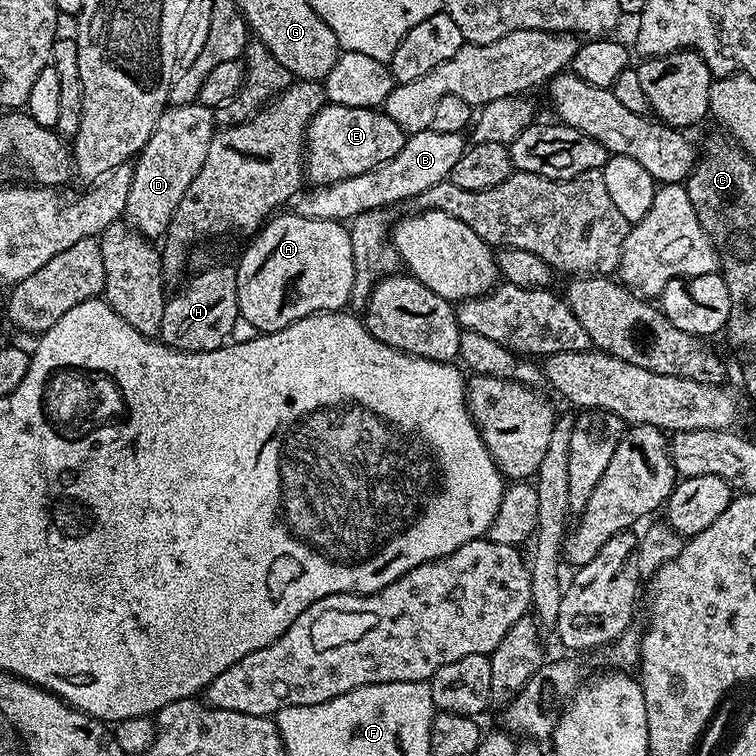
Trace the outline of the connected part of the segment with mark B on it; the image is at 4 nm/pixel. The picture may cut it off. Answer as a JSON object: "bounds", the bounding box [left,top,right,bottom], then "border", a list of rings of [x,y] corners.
{"bounds":[291,127,465,222],"border":[[[430,127],[411,133],[405,139],[402,150],[398,150],[390,162],[382,162],[382,166],[366,170],[366,174],[358,174],[354,178],[309,187],[309,192],[301,191],[291,201],[291,211],[302,218],[350,222],[363,212],[387,209],[387,204],[400,204],[403,200],[415,201],[426,190],[430,190],[430,186],[438,186],[438,182],[451,177],[454,162],[462,158],[465,147],[464,132],[439,132]]]}

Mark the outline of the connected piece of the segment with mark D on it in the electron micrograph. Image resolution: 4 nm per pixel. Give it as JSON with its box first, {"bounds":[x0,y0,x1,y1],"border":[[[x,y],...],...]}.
{"bounds":[126,104,214,238],"border":[[[173,104],[164,109],[146,146],[132,164],[126,216],[143,236],[160,238],[167,233],[174,210],[178,210],[178,202],[182,202],[186,194],[186,186],[194,182],[194,174],[198,174],[202,162],[206,162],[213,131],[214,112],[205,104]]]}

